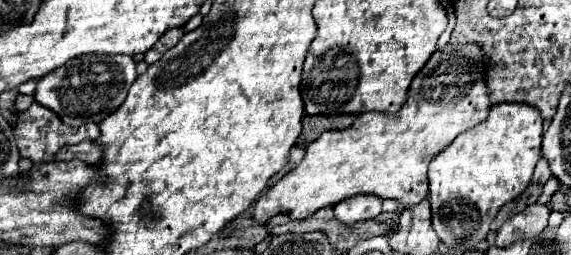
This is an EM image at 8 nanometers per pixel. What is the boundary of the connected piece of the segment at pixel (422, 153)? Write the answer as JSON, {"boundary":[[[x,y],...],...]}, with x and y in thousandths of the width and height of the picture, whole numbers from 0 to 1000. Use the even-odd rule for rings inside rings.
{"boundary":[[[779,176],[776,200],[762,200],[748,255],[730,286],[730,302],[720,325],[716,388],[699,427],[699,443],[636,443],[629,451],[611,506],[601,514],[569,514],[562,522],[538,584],[531,631],[506,671],[482,733],[475,733],[457,780],[447,796],[447,820],[440,835],[443,867],[454,882],[464,882],[482,843],[506,843],[510,859],[538,859],[552,827],[566,812],[583,812],[594,788],[632,765],[632,757],[653,757],[667,780],[692,780],[706,820],[723,812],[737,796],[751,757],[751,710],[748,710],[748,655],[758,616],[765,616],[783,569],[793,561],[793,545],[825,506],[828,490],[842,482],[856,443],[856,388],[853,388],[853,341],[846,318],[846,271],[849,231],[846,200],[839,200],[835,176]]]}

